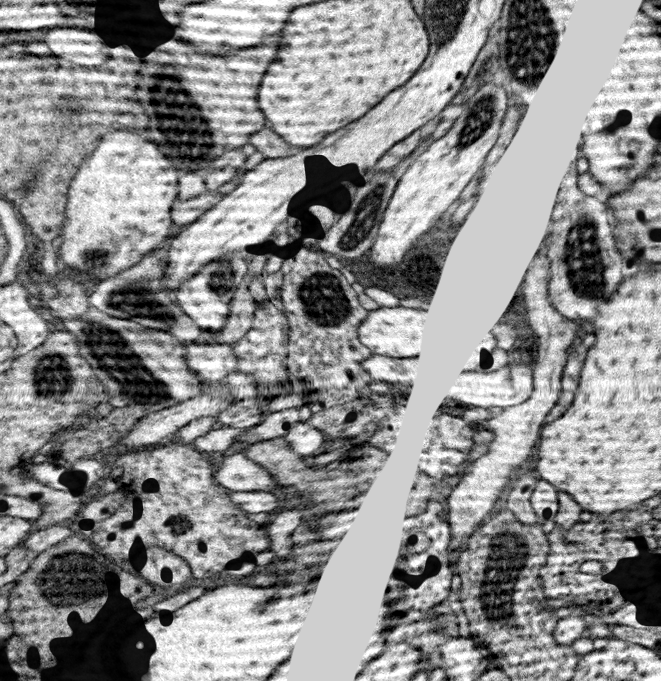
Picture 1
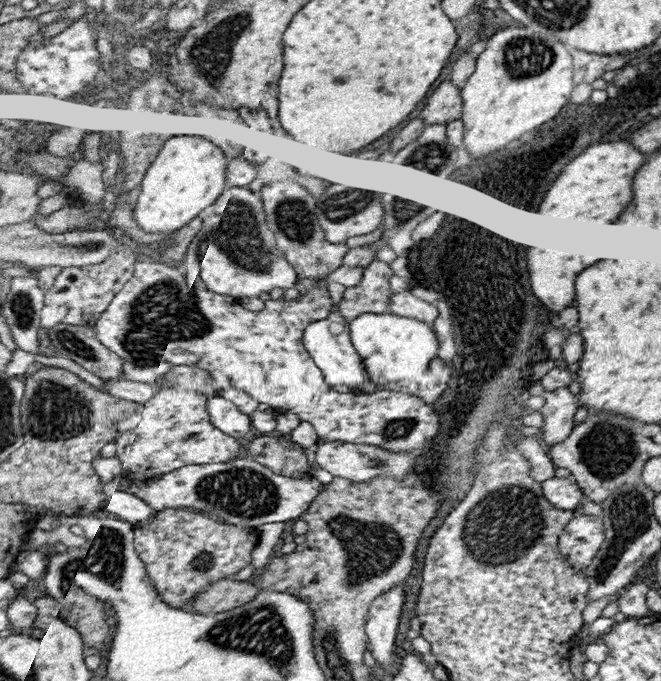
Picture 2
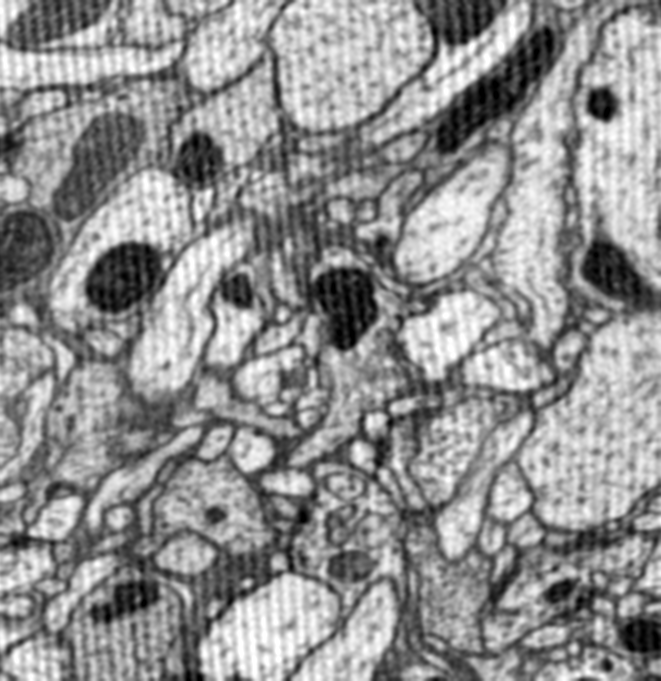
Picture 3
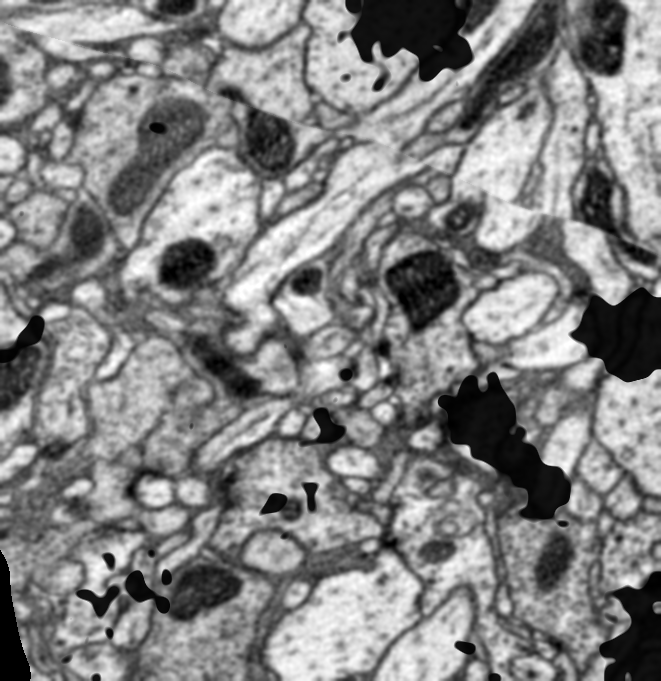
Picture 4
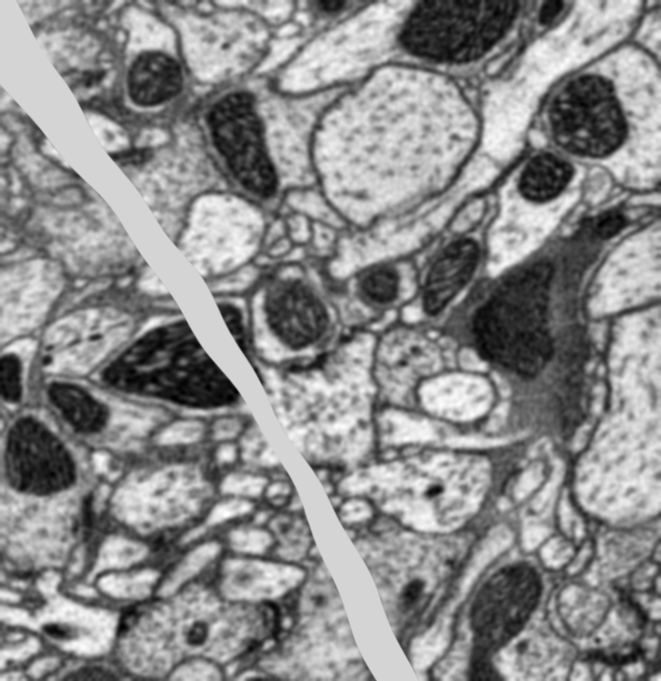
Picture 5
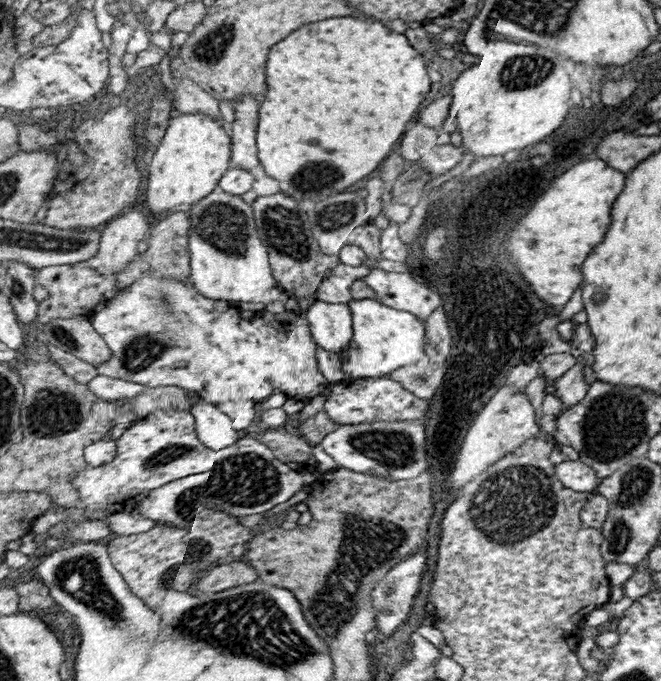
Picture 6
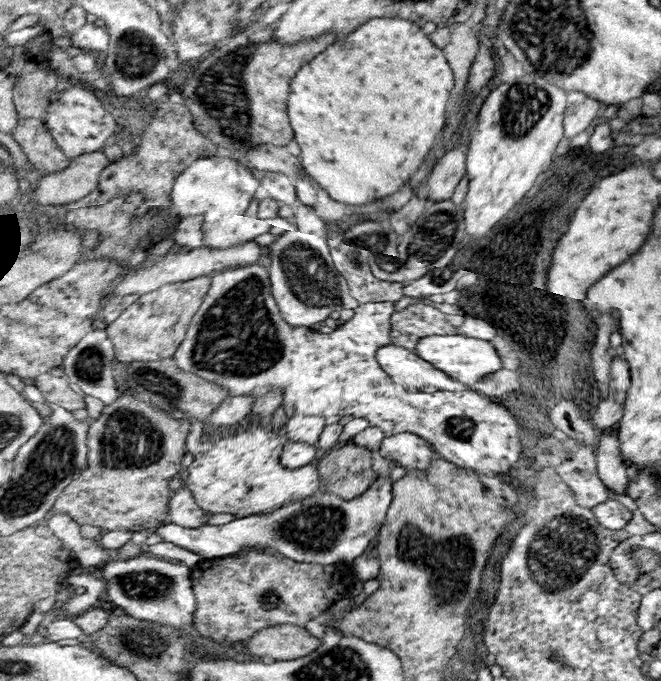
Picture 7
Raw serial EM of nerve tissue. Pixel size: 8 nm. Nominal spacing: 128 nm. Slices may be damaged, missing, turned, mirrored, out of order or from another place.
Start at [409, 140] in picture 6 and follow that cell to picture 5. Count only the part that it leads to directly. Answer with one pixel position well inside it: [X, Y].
[472, 215]

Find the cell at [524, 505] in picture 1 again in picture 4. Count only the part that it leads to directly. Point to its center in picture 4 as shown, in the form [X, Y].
[584, 505]

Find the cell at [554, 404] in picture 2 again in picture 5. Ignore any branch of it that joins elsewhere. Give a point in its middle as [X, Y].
[572, 523]

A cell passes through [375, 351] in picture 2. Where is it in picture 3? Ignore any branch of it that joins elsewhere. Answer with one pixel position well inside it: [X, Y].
[434, 342]

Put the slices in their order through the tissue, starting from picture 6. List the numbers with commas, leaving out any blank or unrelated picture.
6, 2, 7, 5, 1, 4, 3

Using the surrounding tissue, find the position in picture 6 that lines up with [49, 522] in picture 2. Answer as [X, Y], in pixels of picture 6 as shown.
[45, 513]

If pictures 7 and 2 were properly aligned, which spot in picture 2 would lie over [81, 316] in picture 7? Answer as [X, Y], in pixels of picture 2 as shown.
[16, 271]

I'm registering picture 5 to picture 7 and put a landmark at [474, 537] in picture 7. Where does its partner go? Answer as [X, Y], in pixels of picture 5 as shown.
[426, 583]

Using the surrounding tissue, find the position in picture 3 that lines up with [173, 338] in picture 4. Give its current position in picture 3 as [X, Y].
[106, 352]

